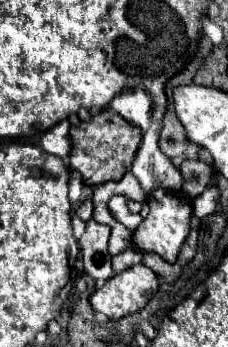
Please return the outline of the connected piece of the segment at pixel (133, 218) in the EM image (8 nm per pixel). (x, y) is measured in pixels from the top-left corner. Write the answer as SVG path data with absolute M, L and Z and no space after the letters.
M119 194L119 196L113 196L111 200L109 200L109 210L111 210L111 214L123 224L123 226L127 226L129 230L135 230L139 224L141 224L141 216L139 214L131 214L129 212L129 198L125 196L125 194Z

